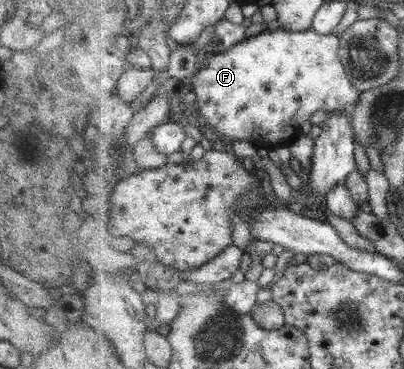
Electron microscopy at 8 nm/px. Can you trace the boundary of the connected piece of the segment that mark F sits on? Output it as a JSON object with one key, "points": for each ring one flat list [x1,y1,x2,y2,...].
{"points":[[281,27,273,32,264,30,245,38,228,50,213,52,194,76,187,92,193,93,198,106,198,121,210,126,232,140,248,140,258,149,274,150,290,147,301,134,304,122,318,110,335,112,355,106,361,91,348,76,340,52,340,37,335,33,323,35,313,28,288,31]]}

